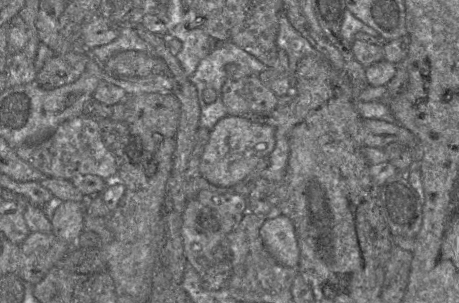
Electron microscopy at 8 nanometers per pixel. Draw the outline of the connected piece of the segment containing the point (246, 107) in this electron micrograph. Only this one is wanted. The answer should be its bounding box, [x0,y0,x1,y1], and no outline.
[221,76,278,115]

